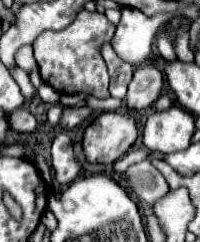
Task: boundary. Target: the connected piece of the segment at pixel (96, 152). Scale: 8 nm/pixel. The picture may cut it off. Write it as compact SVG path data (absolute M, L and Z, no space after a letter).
M108 111L100 113L84 131L82 151L88 163L112 165L136 141L136 121L130 115Z

